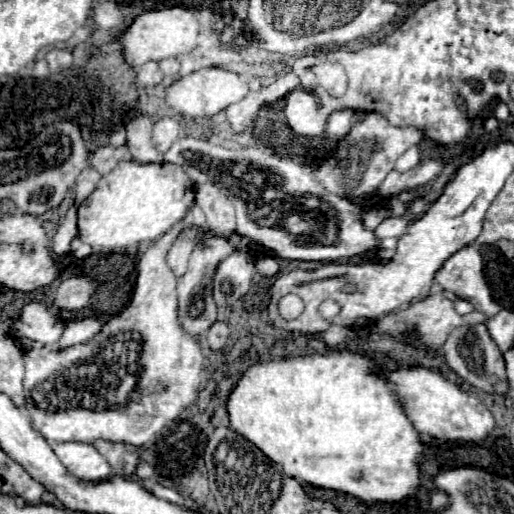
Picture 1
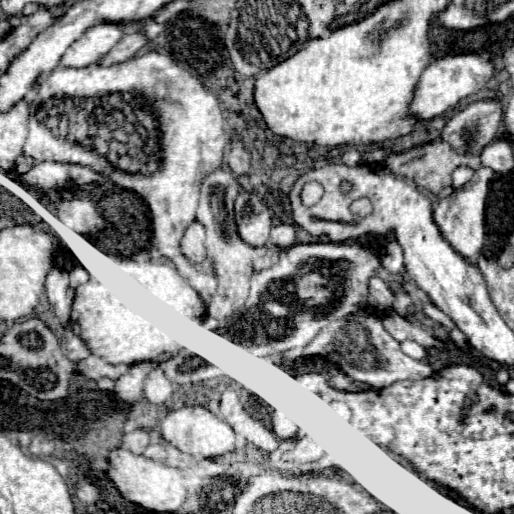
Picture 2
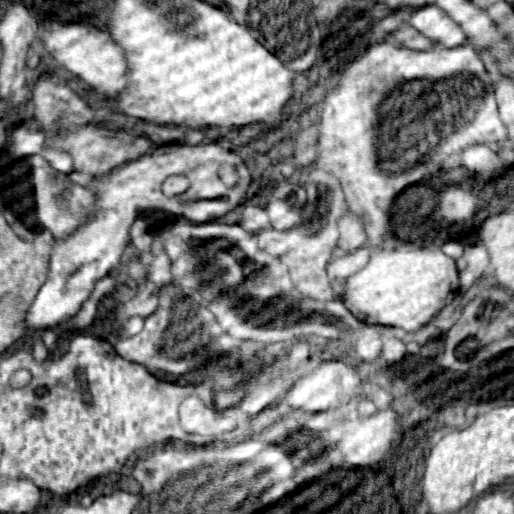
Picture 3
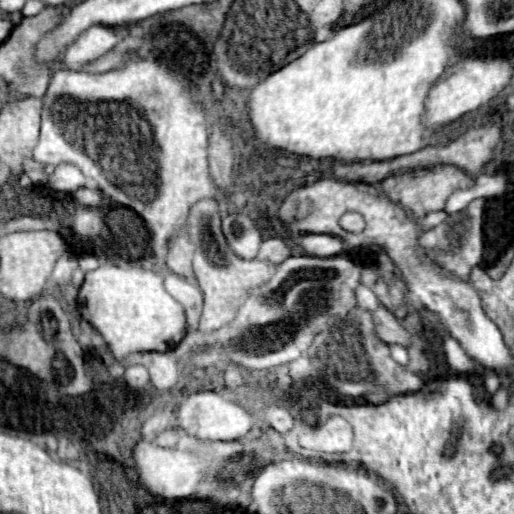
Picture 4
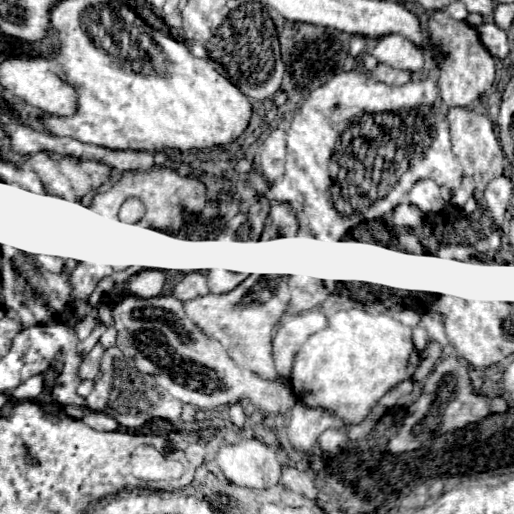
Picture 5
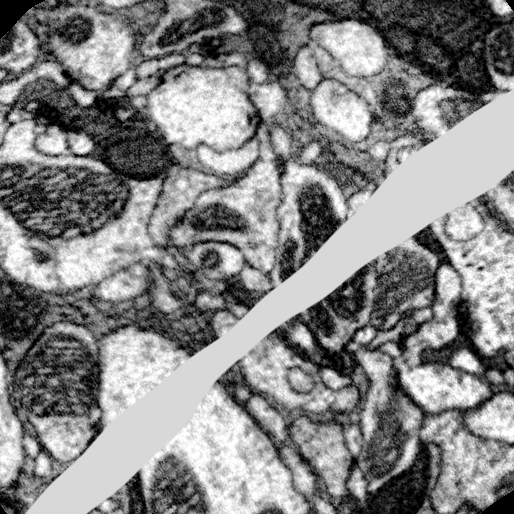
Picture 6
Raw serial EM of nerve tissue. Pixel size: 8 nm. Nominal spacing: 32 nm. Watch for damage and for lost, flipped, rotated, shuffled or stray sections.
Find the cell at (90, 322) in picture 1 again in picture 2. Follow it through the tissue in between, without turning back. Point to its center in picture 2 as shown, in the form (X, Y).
(84, 176)

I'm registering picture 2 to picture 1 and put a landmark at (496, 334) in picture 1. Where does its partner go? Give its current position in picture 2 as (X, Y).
(494, 148)

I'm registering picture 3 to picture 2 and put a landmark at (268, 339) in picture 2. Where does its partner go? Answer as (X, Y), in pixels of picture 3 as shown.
(270, 323)

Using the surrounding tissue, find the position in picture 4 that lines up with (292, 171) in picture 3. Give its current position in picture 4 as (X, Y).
(235, 200)

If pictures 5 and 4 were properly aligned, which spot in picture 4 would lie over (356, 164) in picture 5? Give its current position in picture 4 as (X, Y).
(135, 153)

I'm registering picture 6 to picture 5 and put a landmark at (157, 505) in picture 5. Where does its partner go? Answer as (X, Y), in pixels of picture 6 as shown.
(496, 194)

